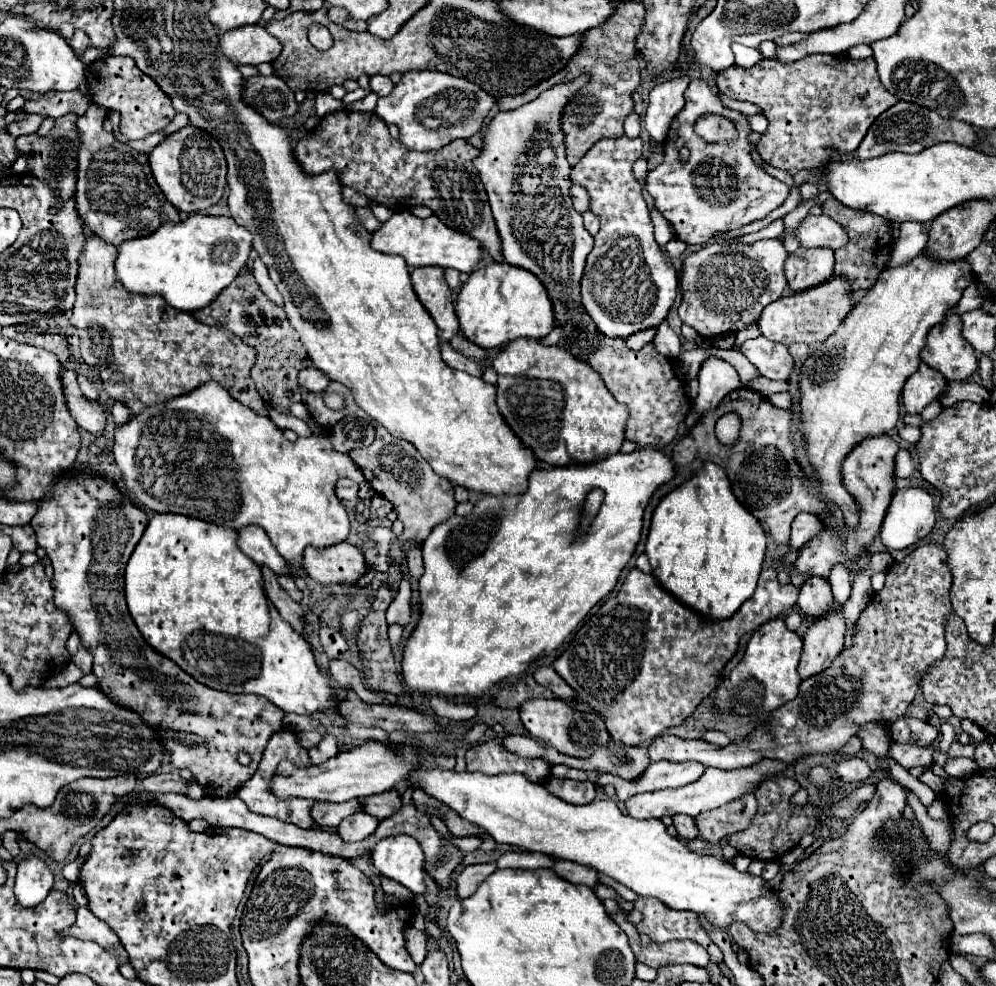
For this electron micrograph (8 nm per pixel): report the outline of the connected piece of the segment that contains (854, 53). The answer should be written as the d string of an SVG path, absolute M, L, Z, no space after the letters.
M859 44L849 50L849 58L853 58L853 60L865 60L869 56L873 56L873 50L869 44Z

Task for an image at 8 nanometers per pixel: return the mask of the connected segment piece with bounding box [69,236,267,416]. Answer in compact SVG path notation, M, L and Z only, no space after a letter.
M87 236L87 242L83 244L83 254L79 256L79 274L77 274L77 284L75 284L77 300L69 314L71 324L79 330L81 356L89 366L95 366L99 370L105 392L113 400L119 400L125 406L129 406L133 414L139 414L155 402L165 402L179 394L187 394L195 390L197 386L213 380L221 384L235 400L249 406L257 414L267 416L265 402L257 394L255 384L249 376L249 370L255 362L255 350L245 344L235 342L239 338L231 334L231 330L223 326L209 328L207 324L195 320L191 314L175 310L157 294L141 296L141 294L127 292L123 284L119 282L119 278L115 276L117 252L119 250L113 244L107 244L97 236Z

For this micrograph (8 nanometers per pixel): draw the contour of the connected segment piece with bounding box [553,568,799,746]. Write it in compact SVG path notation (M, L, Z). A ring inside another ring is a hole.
M633 568L621 586L621 592L607 598L593 618L591 614L587 616L567 648L553 662L553 668L583 702L605 718L607 732L615 740L621 740L627 746L637 746L659 736L667 728L681 726L685 718L689 718L703 702L703 698L715 690L725 664L737 652L739 638L773 620L777 614L793 608L797 594L799 590L793 584L781 586L777 582L777 572L773 568L763 568L753 598L749 598L731 618L723 622L707 622L697 612L667 594L651 574L643 574L641 570Z

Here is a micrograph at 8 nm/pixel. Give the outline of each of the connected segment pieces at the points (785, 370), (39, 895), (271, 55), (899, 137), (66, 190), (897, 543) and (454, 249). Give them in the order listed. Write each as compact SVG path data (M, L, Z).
M764 336L748 339L739 348L751 364L759 370L761 376L771 380L787 380L793 370L793 358L789 348L783 344L771 342Z
M31 856L17 866L17 880L15 880L15 896L17 900L33 908L47 898L53 888L53 872L47 868L45 862Z
M243 26L219 36L223 54L235 64L259 66L273 62L281 54L281 42L273 38L263 26Z
M897 102L895 106L885 110L871 124L871 128L867 130L867 136L863 138L863 142L857 148L857 156L861 160L867 160L867 158L883 156L887 152L915 154L915 152L921 152L921 150L929 148L931 144L939 144L939 142L955 142L955 144L961 144L961 146L975 148L979 138L977 138L973 126L967 124L967 122L941 118L937 112L931 112L931 110L921 108L921 106L915 106L911 102Z
M67 114L55 120L55 126L47 136L31 134L17 138L17 150L27 157L26 173L51 183L55 192L63 192L63 200L71 198L77 190L77 148L79 148L79 132L77 132L77 116Z
M903 488L893 494L881 526L881 542L887 552L905 550L925 538L937 520L931 494L921 488Z
M395 212L387 222L383 222L383 226L377 232L373 232L371 246L383 254L403 256L409 268L439 266L439 268L453 268L465 274L471 274L473 268L483 258L481 244L475 238L451 230L435 214L421 220L411 212Z

